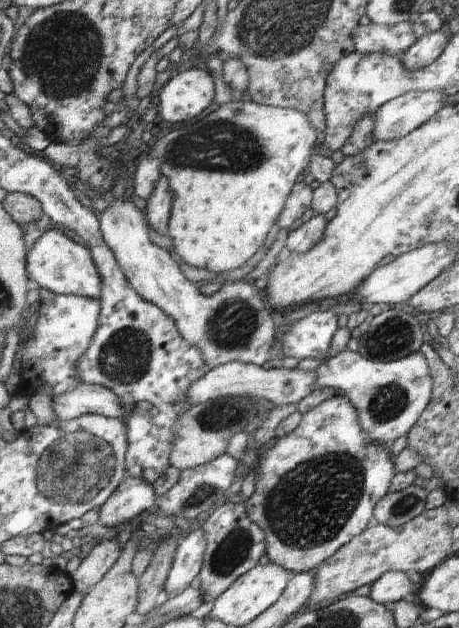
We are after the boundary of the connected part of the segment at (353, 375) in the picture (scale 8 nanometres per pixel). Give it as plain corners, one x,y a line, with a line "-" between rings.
346,350
326,360
324,365
321,365
321,369
329,369
329,373
323,373
321,381
327,379
331,387
345,392
345,396
353,402
360,413
362,428
369,433
373,441
380,444
391,444
401,435
407,435
411,432
433,399
434,379
432,369
421,350
410,353
403,359
388,362
373,361
358,351

